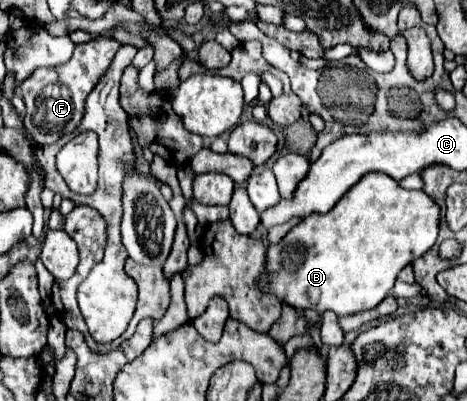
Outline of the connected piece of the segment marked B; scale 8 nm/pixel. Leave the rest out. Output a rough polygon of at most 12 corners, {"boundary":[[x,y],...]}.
{"boundary":[[368,172],[268,246],[264,292],[372,310],[440,206]]}

